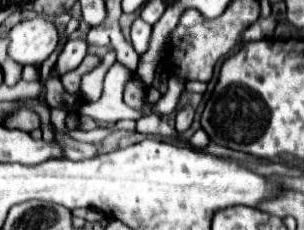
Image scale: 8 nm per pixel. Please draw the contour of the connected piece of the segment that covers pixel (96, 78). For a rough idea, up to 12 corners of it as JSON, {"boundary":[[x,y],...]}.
{"boundary":[[116,53],[82,75],[80,91],[86,102],[100,98],[104,78]]}

